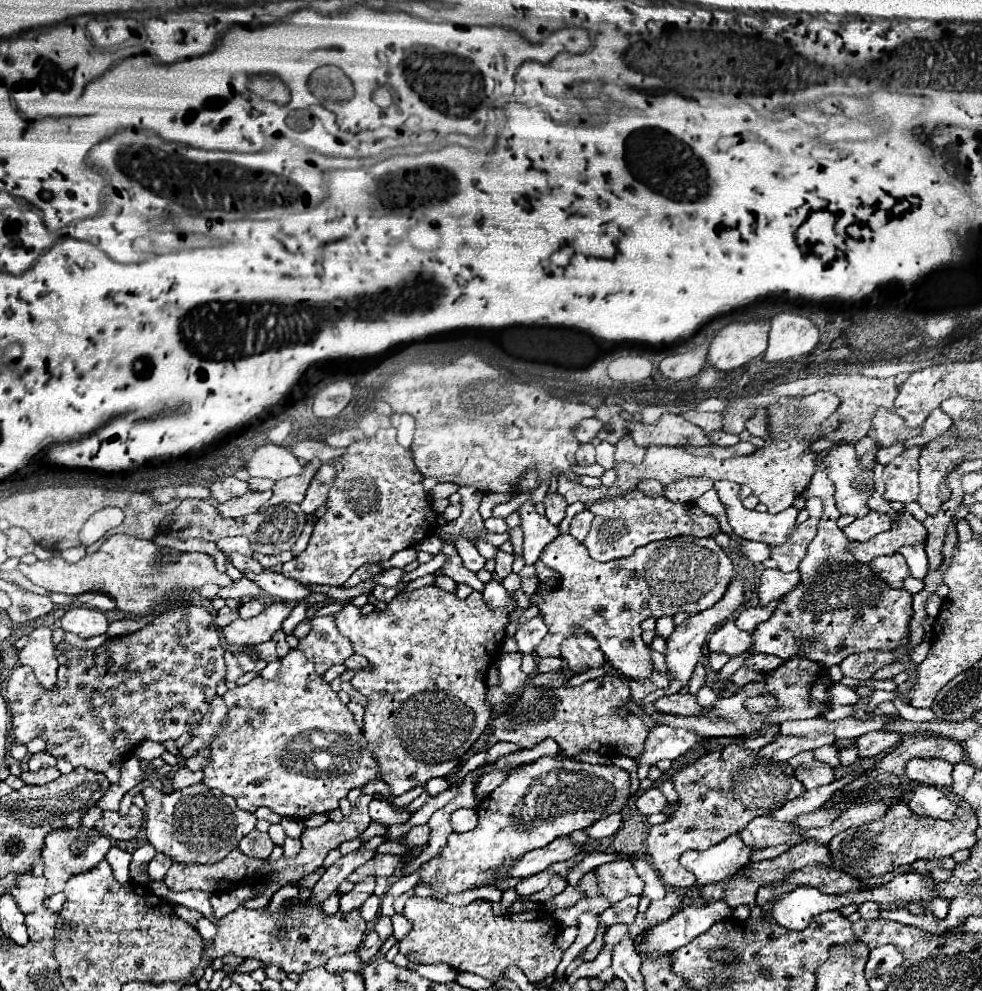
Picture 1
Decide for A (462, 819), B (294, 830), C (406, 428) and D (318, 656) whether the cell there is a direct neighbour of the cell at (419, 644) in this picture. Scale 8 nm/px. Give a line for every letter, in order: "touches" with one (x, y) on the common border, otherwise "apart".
A: apart
B: apart
C: apart
D: touches (343, 634)

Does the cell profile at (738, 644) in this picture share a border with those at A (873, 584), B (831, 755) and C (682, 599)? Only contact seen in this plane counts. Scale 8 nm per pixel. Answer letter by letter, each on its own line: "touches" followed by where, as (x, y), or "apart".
A: touches (747, 649)
B: apart
C: apart

